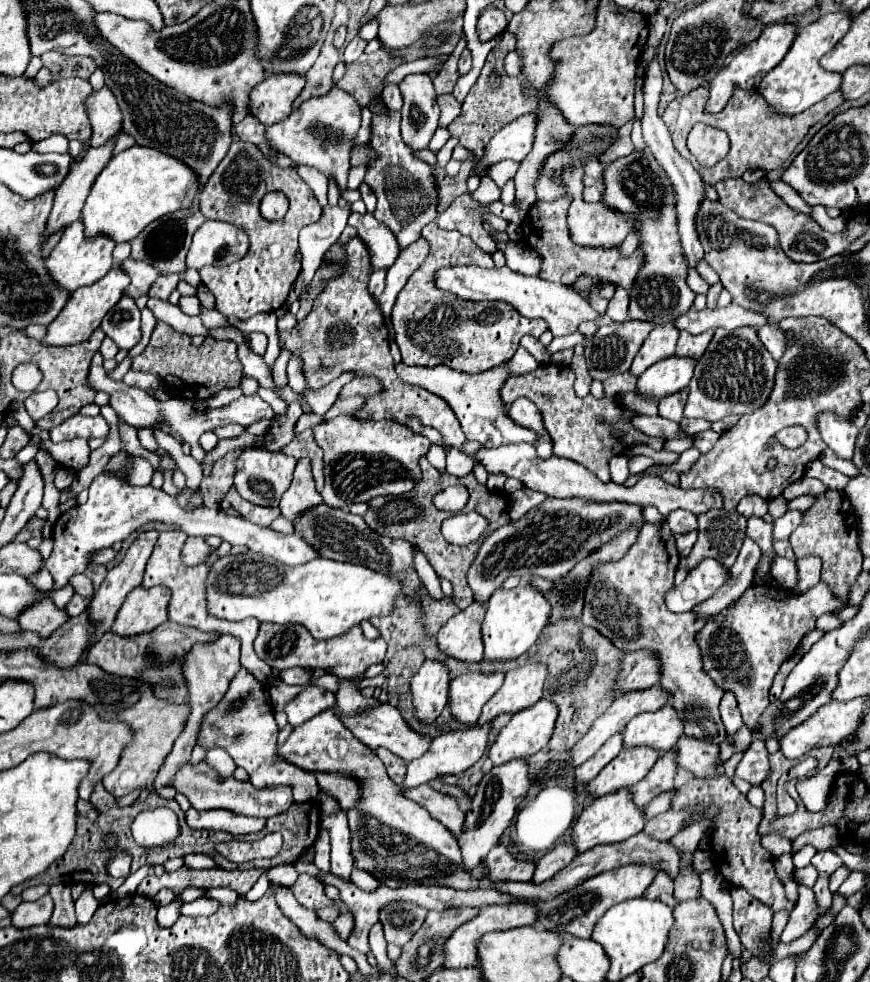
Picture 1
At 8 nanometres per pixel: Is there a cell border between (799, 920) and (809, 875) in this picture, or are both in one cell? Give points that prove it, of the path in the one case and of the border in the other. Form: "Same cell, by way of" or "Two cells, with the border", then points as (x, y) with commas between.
Two cells, with the border (797, 881), (812, 889)

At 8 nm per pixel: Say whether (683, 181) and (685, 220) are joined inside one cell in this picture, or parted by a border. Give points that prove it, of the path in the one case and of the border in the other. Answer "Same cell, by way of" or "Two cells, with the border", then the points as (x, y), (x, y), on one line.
Same cell, by way of (687, 201)

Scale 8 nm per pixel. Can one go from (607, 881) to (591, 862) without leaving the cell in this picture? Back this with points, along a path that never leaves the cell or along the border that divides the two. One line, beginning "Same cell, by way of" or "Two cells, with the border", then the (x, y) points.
Two cells, with the border (552, 900), (556, 896), (561, 896), (564, 892), (574, 891), (574, 888), (602, 872), (617, 870), (626, 864), (653, 864), (658, 866), (660, 870)

